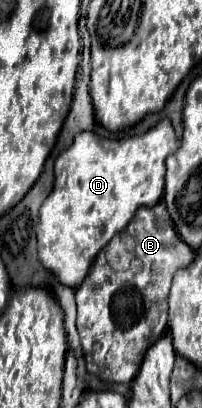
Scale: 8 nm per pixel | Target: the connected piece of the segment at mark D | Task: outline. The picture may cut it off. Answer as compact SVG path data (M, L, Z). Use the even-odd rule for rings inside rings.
M169 118L161 120L155 128L141 136L125 138L125 140L109 140L101 138L93 132L77 134L77 140L61 152L55 162L55 186L51 194L45 198L39 210L39 226L37 226L37 250L39 262L45 270L53 272L63 286L77 288L81 280L89 274L89 268L95 256L109 244L109 240L129 224L135 212L141 206L155 206L163 196L163 176L165 176L165 158L175 152L179 140L173 132Z

